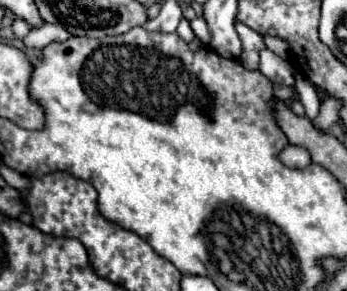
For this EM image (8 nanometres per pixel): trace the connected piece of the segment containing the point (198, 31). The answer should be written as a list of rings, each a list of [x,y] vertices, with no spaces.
[[[195,17],[193,21],[189,21],[191,23],[191,29],[193,29],[193,33],[195,33],[195,37],[197,39],[201,39],[205,45],[209,43],[209,39],[211,39],[211,35],[209,35],[209,31],[207,31],[207,25],[205,25],[205,21],[203,21],[203,17]]]

